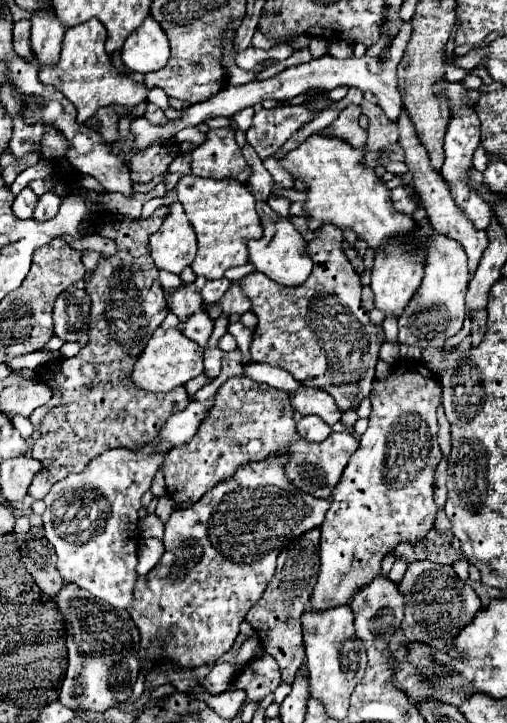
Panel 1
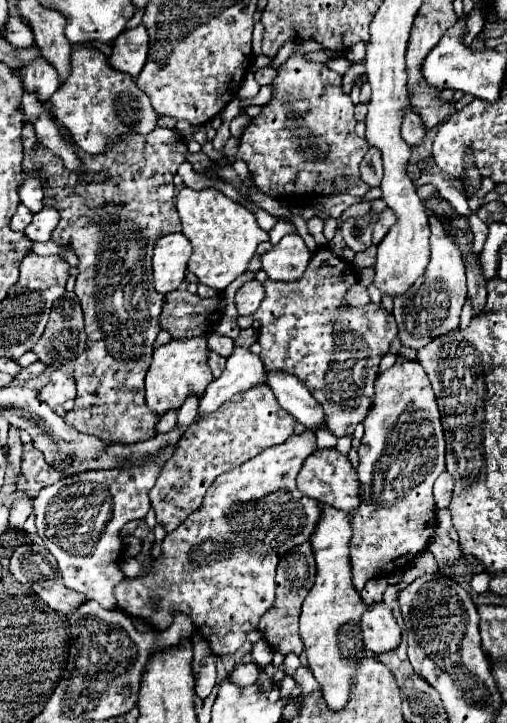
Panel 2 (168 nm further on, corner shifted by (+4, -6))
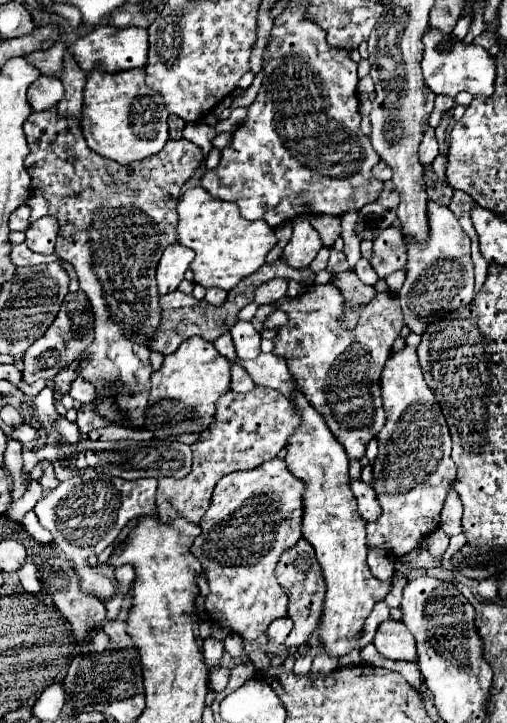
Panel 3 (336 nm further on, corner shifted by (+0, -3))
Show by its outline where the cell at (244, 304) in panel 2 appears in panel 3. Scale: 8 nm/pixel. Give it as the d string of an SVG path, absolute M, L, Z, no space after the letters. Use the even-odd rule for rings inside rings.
M272 279L266 281L258 287L258 291L254 291L254 303L256 305L264 305L264 303L274 303L278 301L282 295L286 295L286 279Z

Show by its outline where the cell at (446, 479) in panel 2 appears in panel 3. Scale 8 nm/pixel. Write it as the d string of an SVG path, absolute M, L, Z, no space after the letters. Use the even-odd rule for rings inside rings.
M452 481L450 483L450 489L448 489L448 497L446 497L444 507L442 507L442 513L440 513L440 529L448 537L458 535L462 531L460 517L462 517L462 503L460 503L458 493L454 491L454 481Z

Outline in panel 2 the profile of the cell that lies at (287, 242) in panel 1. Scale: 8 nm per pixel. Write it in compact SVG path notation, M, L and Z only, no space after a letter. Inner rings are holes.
M298 234L284 236L270 252L262 256L262 270L272 280L298 280L310 262L310 250Z

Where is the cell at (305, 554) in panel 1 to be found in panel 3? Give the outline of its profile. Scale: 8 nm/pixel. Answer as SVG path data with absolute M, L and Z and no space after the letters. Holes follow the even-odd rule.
M300 539L292 549L288 549L282 555L282 559L276 565L276 577L278 577L278 583L282 585L282 589L288 595L288 617L294 621L294 629L286 637L284 645L286 647L304 645L304 643L308 643L312 631L318 625L320 611L322 611L322 601L324 601L324 593L326 593L322 569L316 561L312 545L306 539Z

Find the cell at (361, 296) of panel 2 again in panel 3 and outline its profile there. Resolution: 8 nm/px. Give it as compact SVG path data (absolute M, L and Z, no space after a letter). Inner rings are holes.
M342 271L342 273L332 275L332 283L336 287L340 287L344 299L346 299L346 307L344 307L344 314L341 317L342 324L352 330L356 327L362 307L366 303L370 303L370 299L374 299L376 291L374 291L374 287L364 285L356 277L354 271Z

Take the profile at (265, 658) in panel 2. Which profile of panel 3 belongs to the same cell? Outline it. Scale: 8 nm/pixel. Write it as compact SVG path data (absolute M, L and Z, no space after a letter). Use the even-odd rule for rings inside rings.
M280 617L274 623L270 623L268 627L268 641L276 647L280 647L284 643L284 639L288 637L288 633L292 631L292 623L288 617Z

